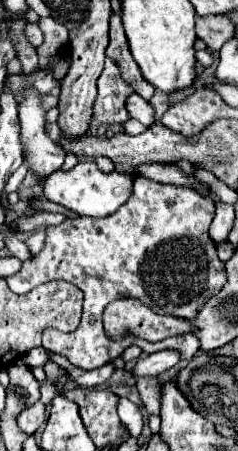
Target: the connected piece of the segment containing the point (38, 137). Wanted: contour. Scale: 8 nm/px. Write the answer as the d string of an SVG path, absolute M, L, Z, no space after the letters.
M23 89L25 101L19 105L21 121L21 141L25 155L29 159L29 169L33 169L43 181L43 177L57 171L65 161L65 151L53 143L45 131L45 111L39 105L41 93L37 89Z

